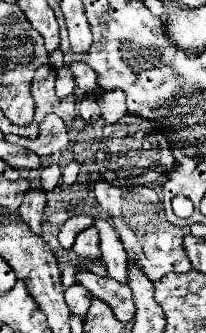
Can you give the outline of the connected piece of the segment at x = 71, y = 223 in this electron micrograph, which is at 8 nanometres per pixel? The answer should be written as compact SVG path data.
M84 213L72 215L72 217L62 225L62 229L60 229L60 233L58 233L60 245L62 245L64 249L70 249L70 247L74 245L76 235L82 233L86 227L90 227L92 223L94 223L94 217L92 217L92 215L84 215Z

